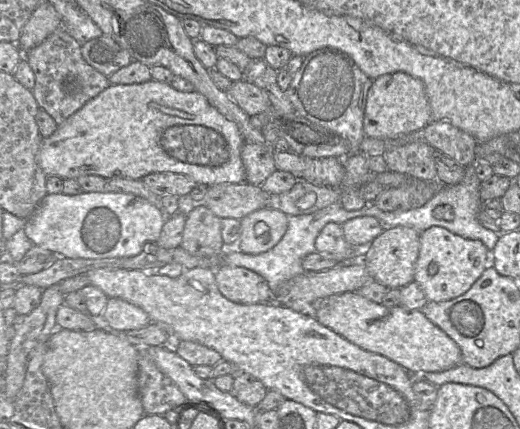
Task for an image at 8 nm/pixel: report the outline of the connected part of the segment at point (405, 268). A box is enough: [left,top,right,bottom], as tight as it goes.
[362,226,420,288]

